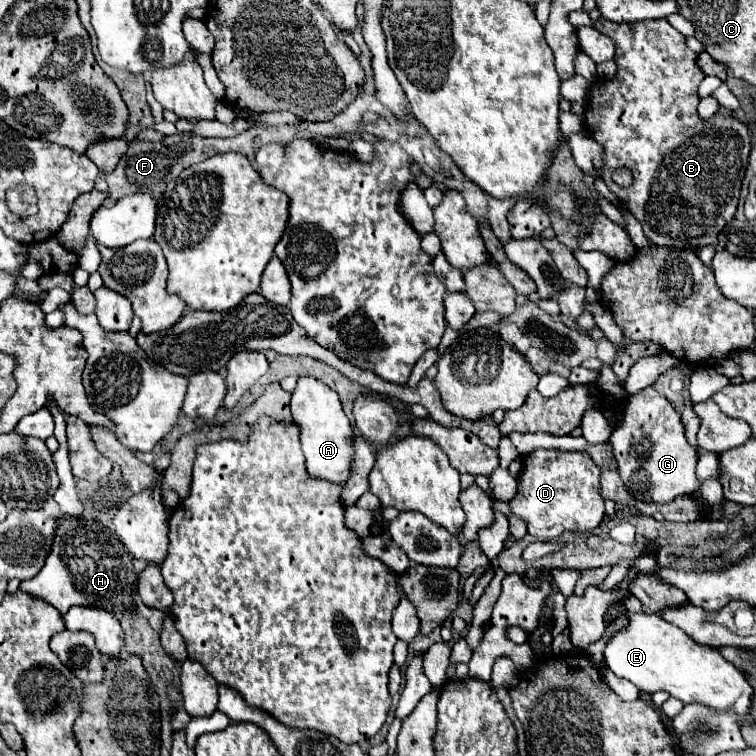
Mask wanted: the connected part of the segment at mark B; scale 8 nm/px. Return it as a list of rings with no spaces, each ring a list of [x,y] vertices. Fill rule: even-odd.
[[[648,19],[628,25],[616,25],[614,21],[594,21],[600,33],[606,33],[616,43],[618,73],[614,81],[598,79],[590,87],[590,101],[584,113],[586,131],[604,147],[606,167],[602,173],[604,183],[612,193],[628,203],[630,213],[642,223],[644,235],[654,245],[674,249],[700,249],[714,245],[718,233],[734,219],[738,205],[740,183],[750,155],[750,131],[746,123],[736,119],[712,117],[700,121],[696,117],[698,85],[704,73],[696,65],[696,55],[684,43],[684,35],[678,33],[666,19]],[[620,167],[632,171],[634,181],[630,187],[614,183],[612,173]]]

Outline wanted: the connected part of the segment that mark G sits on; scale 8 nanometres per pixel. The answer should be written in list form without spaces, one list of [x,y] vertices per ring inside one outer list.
[[[646,387],[640,393],[628,397],[624,407],[624,421],[620,427],[614,427],[610,443],[614,447],[624,487],[636,501],[672,503],[676,497],[686,495],[694,489],[700,489],[710,505],[720,504],[724,500],[723,489],[718,480],[696,479],[694,469],[698,453],[684,437],[680,415],[654,387]]]

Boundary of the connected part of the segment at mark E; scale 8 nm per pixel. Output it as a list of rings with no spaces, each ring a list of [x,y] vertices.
[[[626,613],[626,625],[608,637],[602,657],[604,657],[606,667],[614,675],[634,683],[640,693],[652,695],[656,691],[666,691],[670,697],[676,697],[682,703],[704,703],[704,705],[718,709],[718,711],[732,709],[738,713],[740,723],[748,721],[752,687],[748,685],[744,673],[740,673],[740,669],[736,669],[732,663],[728,663],[718,653],[718,649],[696,645],[696,641],[692,641],[692,637],[688,637],[682,629],[676,629],[674,625],[670,625],[656,613]]]

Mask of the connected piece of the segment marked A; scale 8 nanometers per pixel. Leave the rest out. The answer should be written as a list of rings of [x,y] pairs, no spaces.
[[[300,377],[292,393],[292,419],[300,429],[300,443],[306,457],[308,475],[314,479],[326,479],[338,485],[344,485],[352,475],[352,457],[354,457],[354,433],[348,417],[342,411],[338,393],[332,391],[318,379]]]

